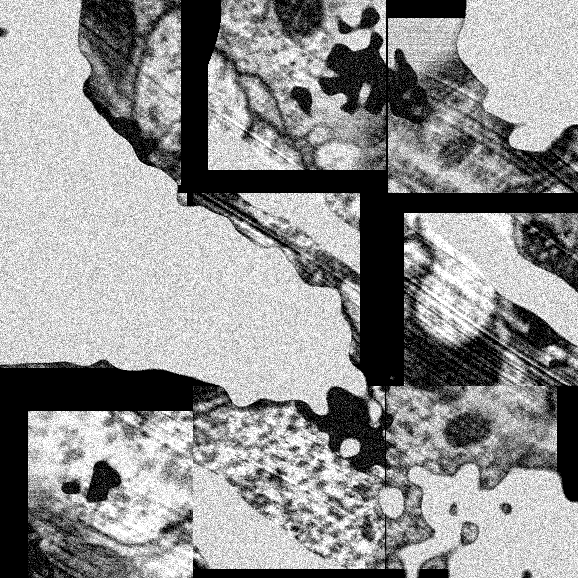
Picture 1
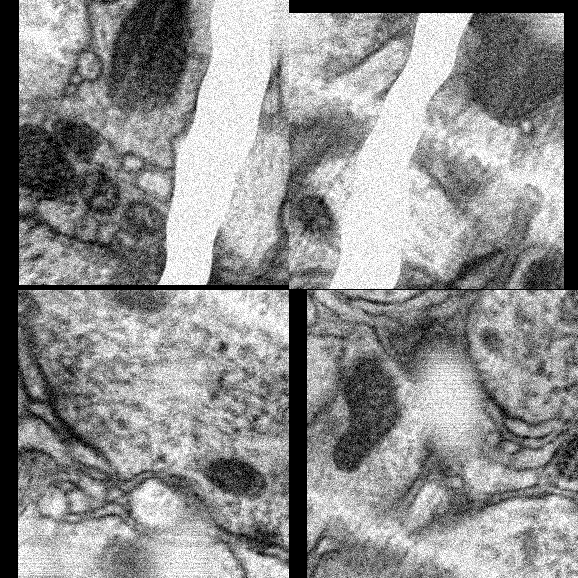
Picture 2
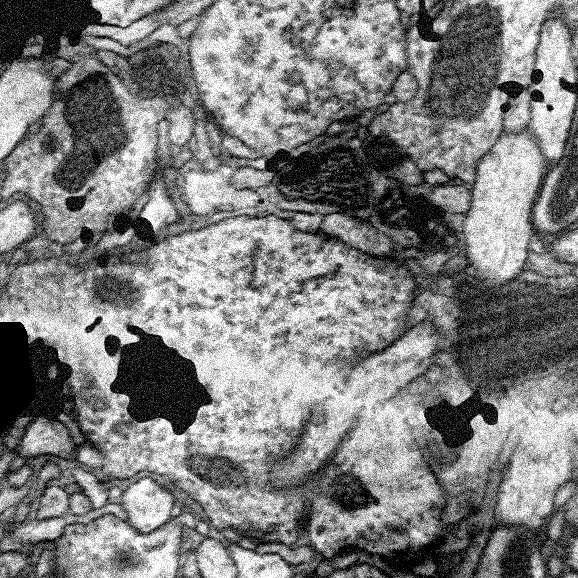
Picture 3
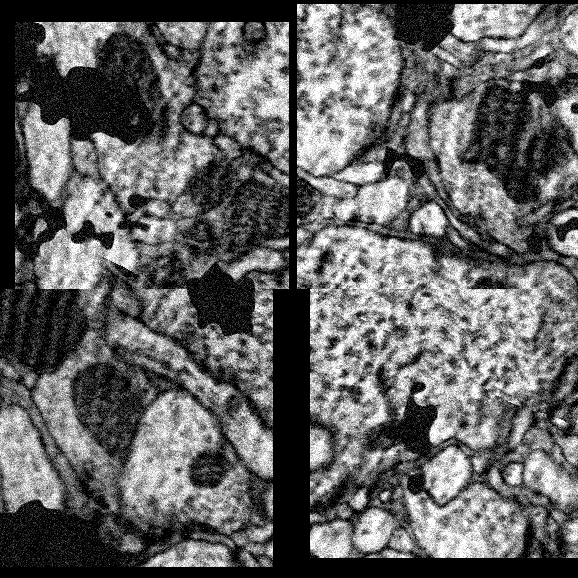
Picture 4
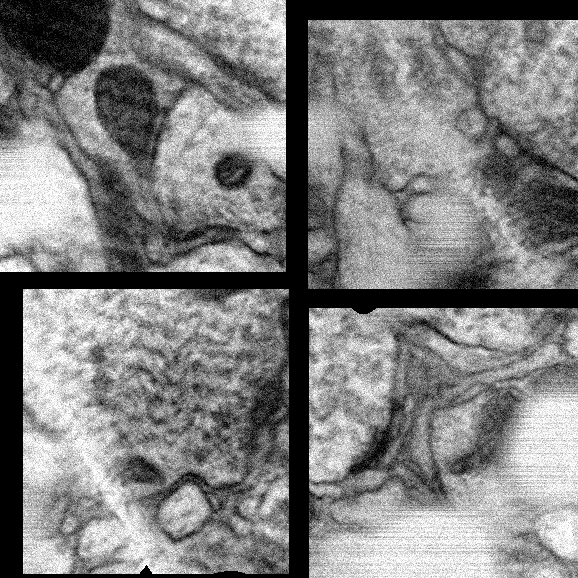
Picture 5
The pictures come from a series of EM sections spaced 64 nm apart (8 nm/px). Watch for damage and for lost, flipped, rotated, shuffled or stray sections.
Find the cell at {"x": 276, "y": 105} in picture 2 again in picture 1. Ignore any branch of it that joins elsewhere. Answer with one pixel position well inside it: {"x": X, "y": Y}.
{"x": 263, "y": 107}

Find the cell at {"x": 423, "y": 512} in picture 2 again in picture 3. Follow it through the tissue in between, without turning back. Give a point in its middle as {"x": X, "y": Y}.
{"x": 161, "y": 212}

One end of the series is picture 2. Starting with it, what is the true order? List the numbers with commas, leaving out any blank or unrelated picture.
2, 3, 4, 5, 1

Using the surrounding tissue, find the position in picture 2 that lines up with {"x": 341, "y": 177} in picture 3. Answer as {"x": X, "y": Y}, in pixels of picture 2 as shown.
{"x": 44, "y": 161}

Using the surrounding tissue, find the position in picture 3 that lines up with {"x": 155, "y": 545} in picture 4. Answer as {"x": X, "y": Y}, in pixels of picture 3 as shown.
{"x": 398, "y": 566}

